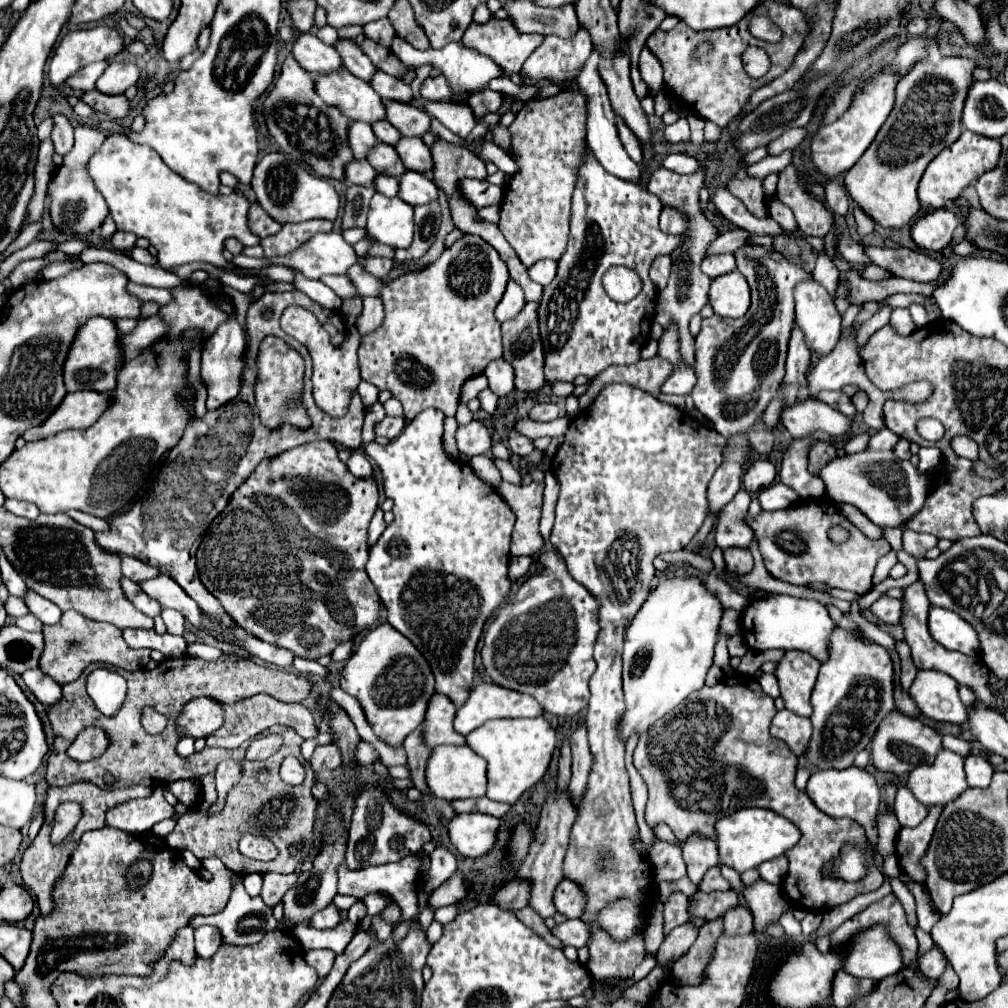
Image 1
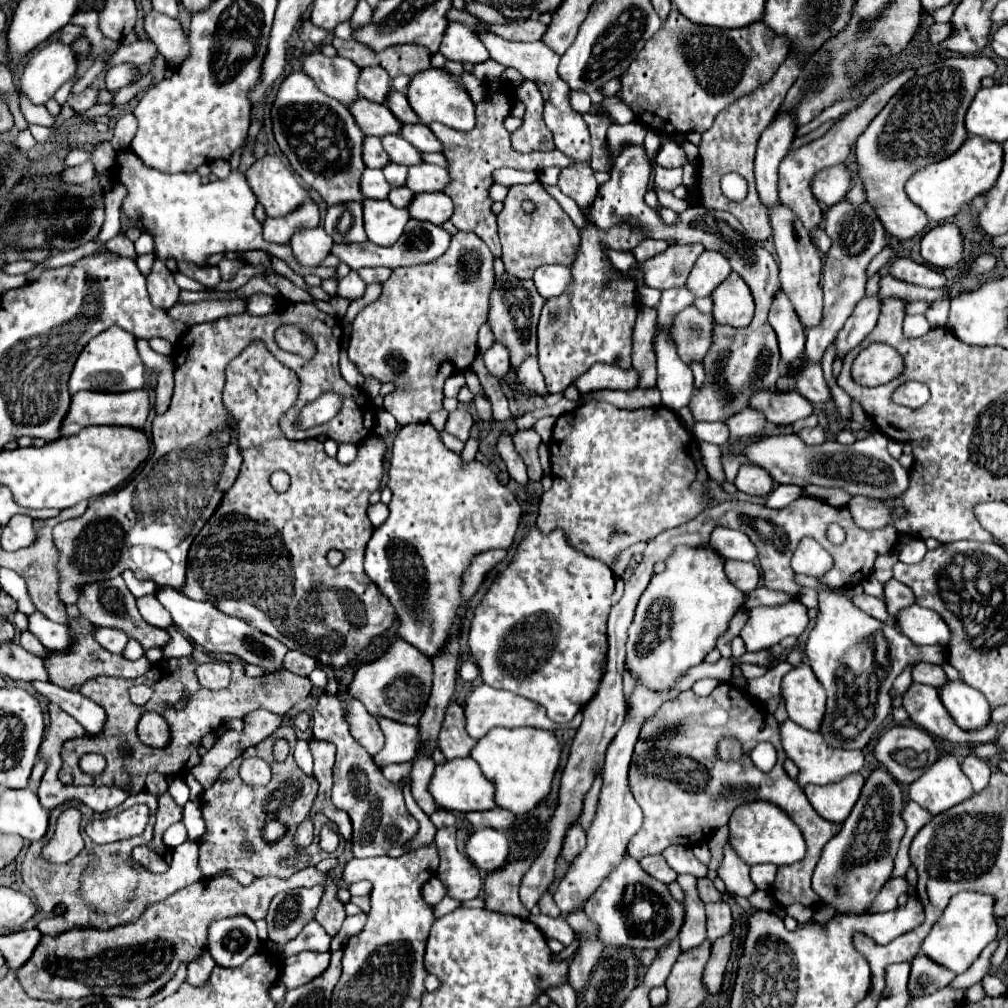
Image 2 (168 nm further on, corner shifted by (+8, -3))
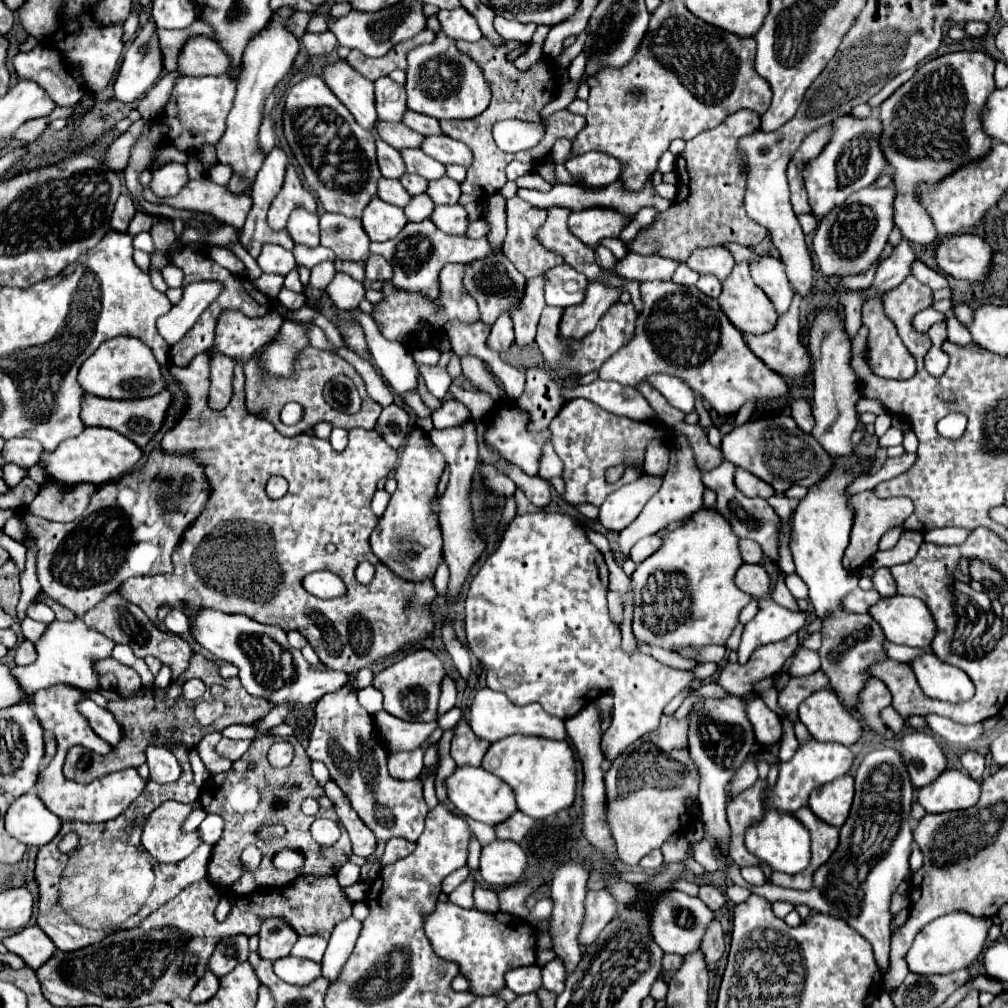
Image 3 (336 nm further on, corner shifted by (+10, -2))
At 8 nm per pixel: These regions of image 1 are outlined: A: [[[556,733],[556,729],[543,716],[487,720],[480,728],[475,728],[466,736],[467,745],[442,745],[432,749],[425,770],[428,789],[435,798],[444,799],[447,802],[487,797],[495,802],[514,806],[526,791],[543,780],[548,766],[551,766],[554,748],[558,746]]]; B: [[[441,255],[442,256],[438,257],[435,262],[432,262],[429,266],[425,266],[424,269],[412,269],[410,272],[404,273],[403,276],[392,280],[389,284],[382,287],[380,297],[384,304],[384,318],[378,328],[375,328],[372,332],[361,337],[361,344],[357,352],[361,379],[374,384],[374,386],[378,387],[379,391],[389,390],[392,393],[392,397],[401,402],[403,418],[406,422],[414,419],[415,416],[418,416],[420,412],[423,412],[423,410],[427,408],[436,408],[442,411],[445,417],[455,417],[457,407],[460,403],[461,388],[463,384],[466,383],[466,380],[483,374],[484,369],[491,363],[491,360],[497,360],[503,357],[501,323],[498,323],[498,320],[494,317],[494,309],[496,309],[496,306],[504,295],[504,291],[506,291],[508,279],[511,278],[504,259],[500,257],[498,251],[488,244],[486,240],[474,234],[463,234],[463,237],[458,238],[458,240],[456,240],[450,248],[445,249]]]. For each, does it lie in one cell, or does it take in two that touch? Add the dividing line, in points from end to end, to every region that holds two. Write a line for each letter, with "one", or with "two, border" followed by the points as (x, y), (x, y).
A: two, border (467, 744), (485, 760), (487, 777), (486, 796)
B: one

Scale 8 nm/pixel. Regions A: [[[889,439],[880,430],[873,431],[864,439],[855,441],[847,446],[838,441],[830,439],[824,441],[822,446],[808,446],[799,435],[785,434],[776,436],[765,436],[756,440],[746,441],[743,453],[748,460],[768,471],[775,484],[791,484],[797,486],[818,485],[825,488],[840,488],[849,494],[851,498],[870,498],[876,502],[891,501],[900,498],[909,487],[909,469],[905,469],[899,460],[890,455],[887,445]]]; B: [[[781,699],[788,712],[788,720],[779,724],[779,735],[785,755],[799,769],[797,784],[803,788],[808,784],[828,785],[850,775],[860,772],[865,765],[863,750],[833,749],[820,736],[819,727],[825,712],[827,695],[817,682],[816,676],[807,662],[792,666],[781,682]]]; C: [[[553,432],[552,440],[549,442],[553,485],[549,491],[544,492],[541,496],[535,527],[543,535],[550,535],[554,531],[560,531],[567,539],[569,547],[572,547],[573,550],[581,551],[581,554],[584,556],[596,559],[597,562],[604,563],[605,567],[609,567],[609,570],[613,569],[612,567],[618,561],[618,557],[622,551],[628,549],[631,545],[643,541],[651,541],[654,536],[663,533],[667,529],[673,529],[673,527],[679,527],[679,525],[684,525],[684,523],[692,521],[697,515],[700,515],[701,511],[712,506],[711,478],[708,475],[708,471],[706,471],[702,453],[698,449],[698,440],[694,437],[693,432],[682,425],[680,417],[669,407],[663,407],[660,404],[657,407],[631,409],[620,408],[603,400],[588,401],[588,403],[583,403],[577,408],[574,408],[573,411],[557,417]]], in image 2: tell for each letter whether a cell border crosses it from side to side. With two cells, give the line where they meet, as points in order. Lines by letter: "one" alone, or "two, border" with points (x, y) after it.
A: one
B: two, border (788, 720), (803, 726), (818, 732)
C: one

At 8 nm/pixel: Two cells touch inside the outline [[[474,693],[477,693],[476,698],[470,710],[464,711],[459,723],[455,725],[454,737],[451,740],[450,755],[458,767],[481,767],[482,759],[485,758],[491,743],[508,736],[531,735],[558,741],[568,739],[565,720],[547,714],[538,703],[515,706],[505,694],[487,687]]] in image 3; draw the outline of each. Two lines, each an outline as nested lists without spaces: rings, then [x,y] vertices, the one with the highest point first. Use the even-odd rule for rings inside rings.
[[[487,687],[476,690],[474,693],[477,693],[476,698],[470,710],[467,709],[469,726],[475,736],[482,740],[493,743],[513,735],[531,735],[558,741],[568,739],[565,720],[547,714],[538,703],[515,706],[505,694]]]
[[[464,711],[459,723],[455,725],[451,740],[450,755],[458,767],[481,767],[482,759],[490,748],[491,742],[475,736],[469,726],[468,712]]]

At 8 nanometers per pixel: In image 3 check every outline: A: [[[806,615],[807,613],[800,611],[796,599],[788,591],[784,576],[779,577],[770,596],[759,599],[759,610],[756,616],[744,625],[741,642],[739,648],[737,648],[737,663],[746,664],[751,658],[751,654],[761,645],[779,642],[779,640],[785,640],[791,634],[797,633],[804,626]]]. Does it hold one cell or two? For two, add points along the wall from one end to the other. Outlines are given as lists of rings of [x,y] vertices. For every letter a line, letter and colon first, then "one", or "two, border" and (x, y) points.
A: two, border (769, 596), (780, 605), (799, 611)

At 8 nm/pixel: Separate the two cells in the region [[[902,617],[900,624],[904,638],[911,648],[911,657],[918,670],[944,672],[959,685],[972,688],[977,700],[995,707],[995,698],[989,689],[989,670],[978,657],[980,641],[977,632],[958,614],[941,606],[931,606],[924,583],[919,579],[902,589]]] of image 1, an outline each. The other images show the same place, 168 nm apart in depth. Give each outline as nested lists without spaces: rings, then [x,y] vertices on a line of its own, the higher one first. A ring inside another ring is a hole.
[[[919,579],[909,584],[907,588],[903,588],[902,593],[901,602],[903,607],[900,624],[904,629],[906,643],[912,650],[911,657],[914,664],[916,664],[916,668],[918,670],[944,672],[945,675],[956,680],[959,685],[966,685],[972,688],[976,699],[981,700],[981,703],[989,704],[989,707],[995,707],[996,701],[989,689],[988,677],[990,673],[987,665],[984,665],[978,656],[967,656],[962,654],[962,652],[947,650],[944,646],[937,644],[936,640],[933,640],[928,630],[928,614],[931,604],[926,597],[924,583]]]
[[[930,605],[928,630],[933,640],[947,650],[962,652],[967,656],[978,656],[980,641],[977,632],[950,609]]]

